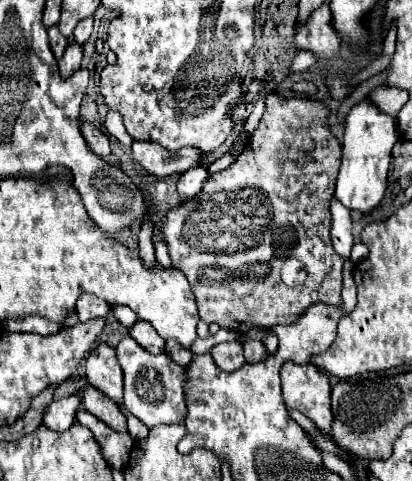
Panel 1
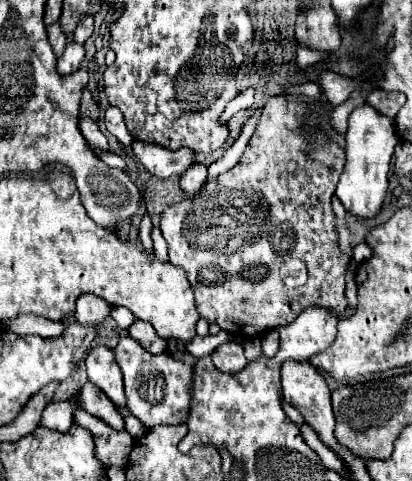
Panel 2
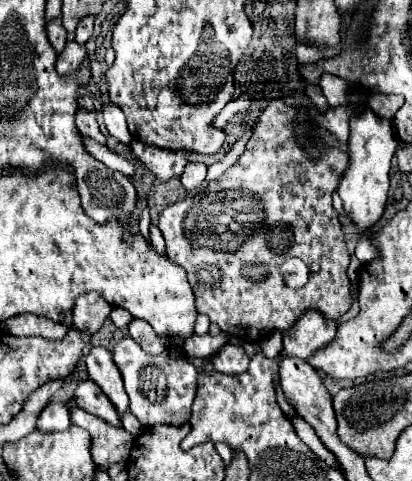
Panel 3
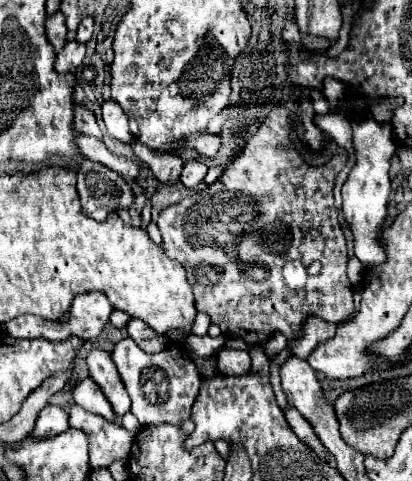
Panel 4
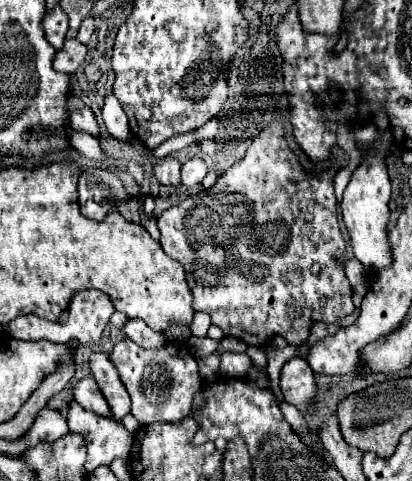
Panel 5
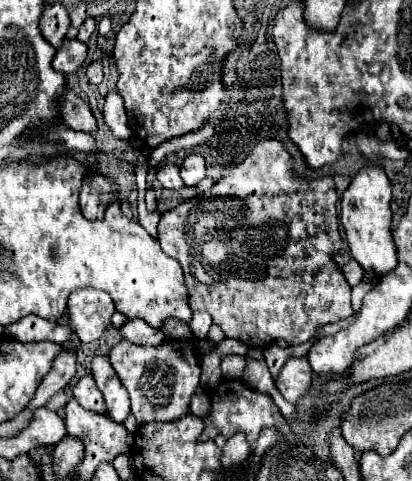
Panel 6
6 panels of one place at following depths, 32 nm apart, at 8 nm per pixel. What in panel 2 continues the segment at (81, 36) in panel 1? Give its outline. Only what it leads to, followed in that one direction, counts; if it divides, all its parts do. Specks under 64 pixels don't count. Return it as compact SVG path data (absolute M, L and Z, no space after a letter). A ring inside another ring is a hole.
M86 16L86 18L78 24L78 28L76 28L76 32L74 32L74 40L76 40L78 44L84 44L84 42L92 36L92 30L94 30L94 18L92 18L92 16Z

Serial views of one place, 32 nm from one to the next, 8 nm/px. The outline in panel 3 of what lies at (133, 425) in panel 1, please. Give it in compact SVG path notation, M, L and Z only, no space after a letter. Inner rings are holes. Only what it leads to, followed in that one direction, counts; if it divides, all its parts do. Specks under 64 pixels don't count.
M126 412L126 414L122 416L122 426L124 426L132 436L138 436L138 434L142 432L142 424L140 424L130 412Z

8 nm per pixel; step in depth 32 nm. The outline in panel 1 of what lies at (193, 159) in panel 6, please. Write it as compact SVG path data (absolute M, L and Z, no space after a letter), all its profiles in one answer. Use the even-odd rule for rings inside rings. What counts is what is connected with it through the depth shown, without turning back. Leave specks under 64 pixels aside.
M202 164L186 170L186 172L180 176L180 180L178 180L178 194L180 194L184 200L196 196L196 194L200 192L200 188L204 186L206 176L208 176L208 172L206 172L206 168L204 168Z

